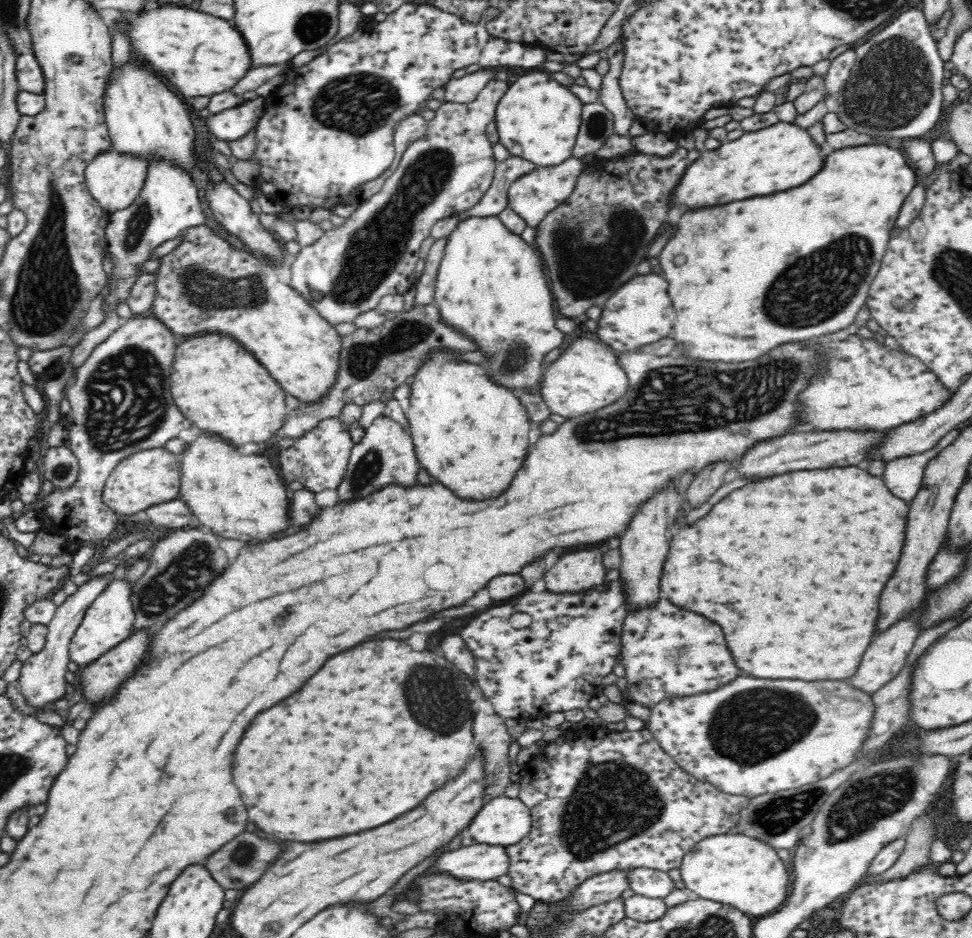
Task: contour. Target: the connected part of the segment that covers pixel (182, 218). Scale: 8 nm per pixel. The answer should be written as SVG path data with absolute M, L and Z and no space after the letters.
M155 155L149 162L144 184L134 202L122 210L113 212L106 226L106 249L108 253L113 254L115 260L112 272L117 276L117 285L103 302L115 307L120 300L126 300L130 288L141 275L138 266L148 260L148 252L155 250L162 242L178 237L183 230L204 225L206 220L206 214L198 198L198 188L188 170L160 155Z

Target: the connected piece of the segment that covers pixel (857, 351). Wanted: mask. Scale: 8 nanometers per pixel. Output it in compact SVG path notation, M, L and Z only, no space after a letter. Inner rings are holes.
M867 333L850 335L836 342L836 348L826 348L824 358L830 358L830 368L824 378L814 380L802 394L804 404L804 426L810 430L887 430L925 417L938 410L950 397L945 392L936 374L922 361L905 351L897 352L890 347L880 346Z

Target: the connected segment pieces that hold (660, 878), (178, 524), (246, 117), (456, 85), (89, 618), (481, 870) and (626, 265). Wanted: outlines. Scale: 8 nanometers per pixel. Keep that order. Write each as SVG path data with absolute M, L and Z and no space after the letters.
M630 868L628 873L628 888L636 894L648 898L664 898L675 889L674 881L667 872L651 868Z
M182 498L146 508L146 518L156 527L188 528L195 524L194 513Z
M258 96L256 100L246 101L236 108L224 110L224 112L208 118L207 130L216 138L221 138L226 142L238 140L256 128L266 106L267 100Z
M480 69L475 73L466 73L460 79L452 78L445 85L446 96L444 102L470 104L480 95L480 92L492 81L497 69Z
M116 579L109 584L108 588L100 594L100 598L90 605L82 619L82 626L76 630L69 646L69 658L71 667L77 671L86 668L97 661L110 649L125 641L133 634L134 609L131 603L131 586L122 580Z
M473 843L444 851L426 870L426 875L448 875L458 881L491 881L506 875L508 855L503 846Z
M678 148L676 154L670 157L640 153L613 161L595 159L593 167L587 167L582 171L574 192L540 222L535 242L540 248L544 264L548 266L556 306L564 318L576 318L591 306L602 308L624 282L637 275L636 266L648 258L649 246L673 218L672 208L675 204L671 196L688 166L687 154L686 148Z

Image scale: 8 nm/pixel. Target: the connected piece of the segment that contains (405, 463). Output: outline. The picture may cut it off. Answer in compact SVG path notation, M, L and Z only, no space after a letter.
M388 412L383 413L365 430L362 440L352 447L346 472L337 488L340 502L368 496L392 482L412 486L416 484L420 467L411 434L404 431L400 423L394 421Z

